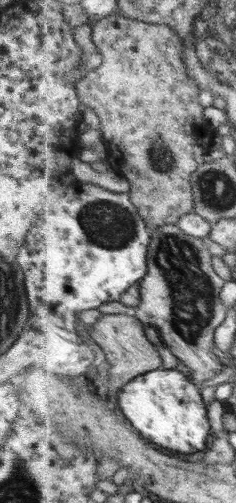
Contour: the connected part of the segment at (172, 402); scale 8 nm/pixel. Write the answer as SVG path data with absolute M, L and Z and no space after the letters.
M157 369L153 372L134 378L129 385L120 390L120 407L128 416L131 424L137 427L142 434L160 447L167 448L173 454L195 454L207 448L207 440L213 437L211 420L209 420L209 408L199 384L192 377L179 369Z

